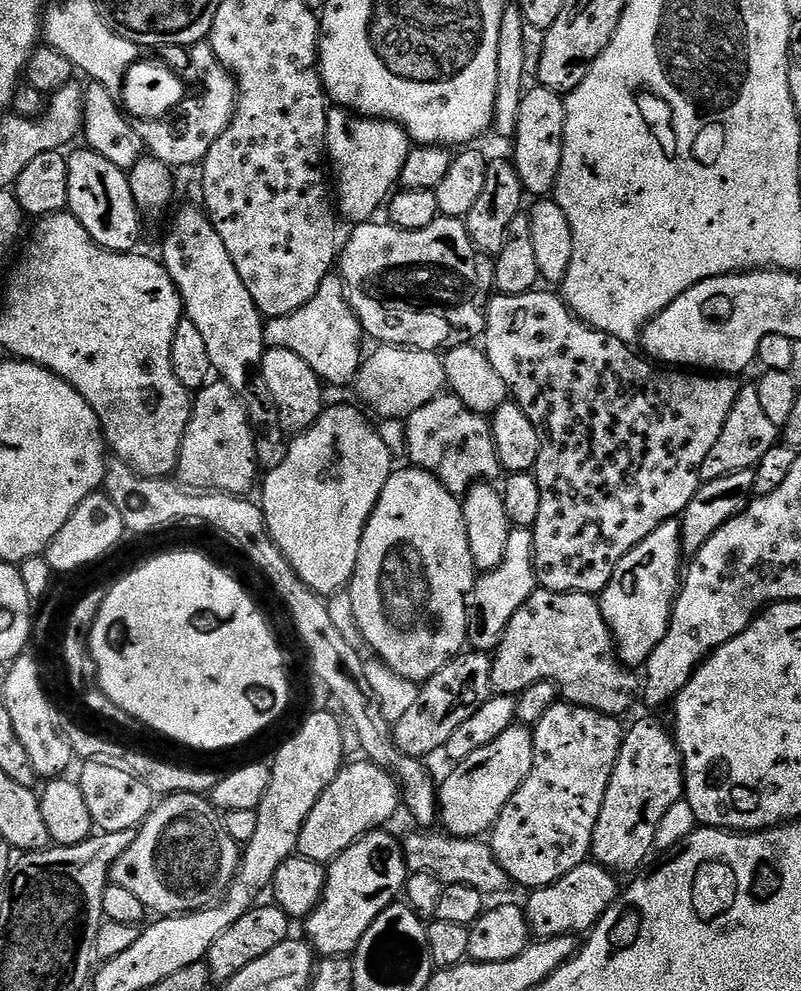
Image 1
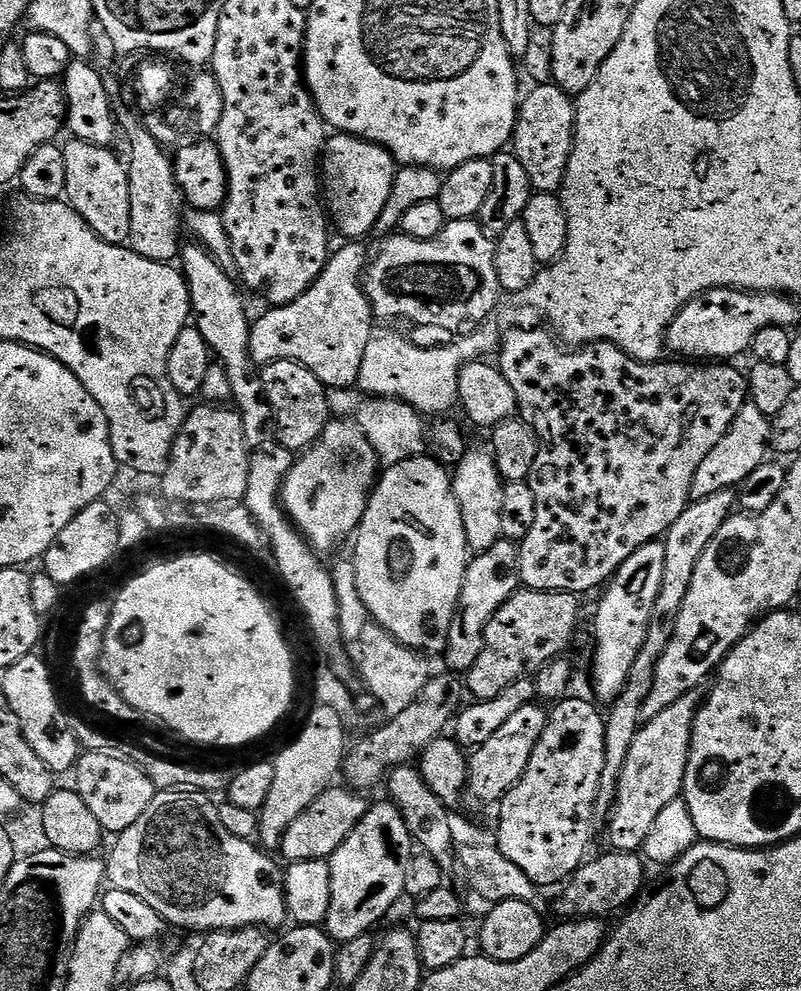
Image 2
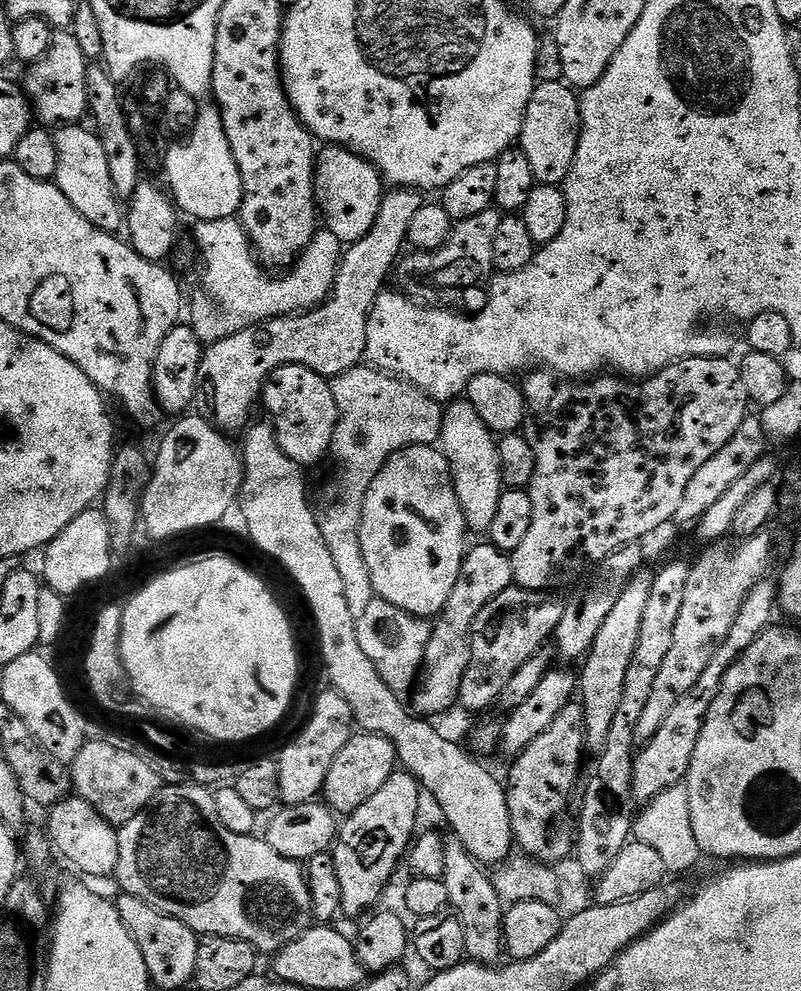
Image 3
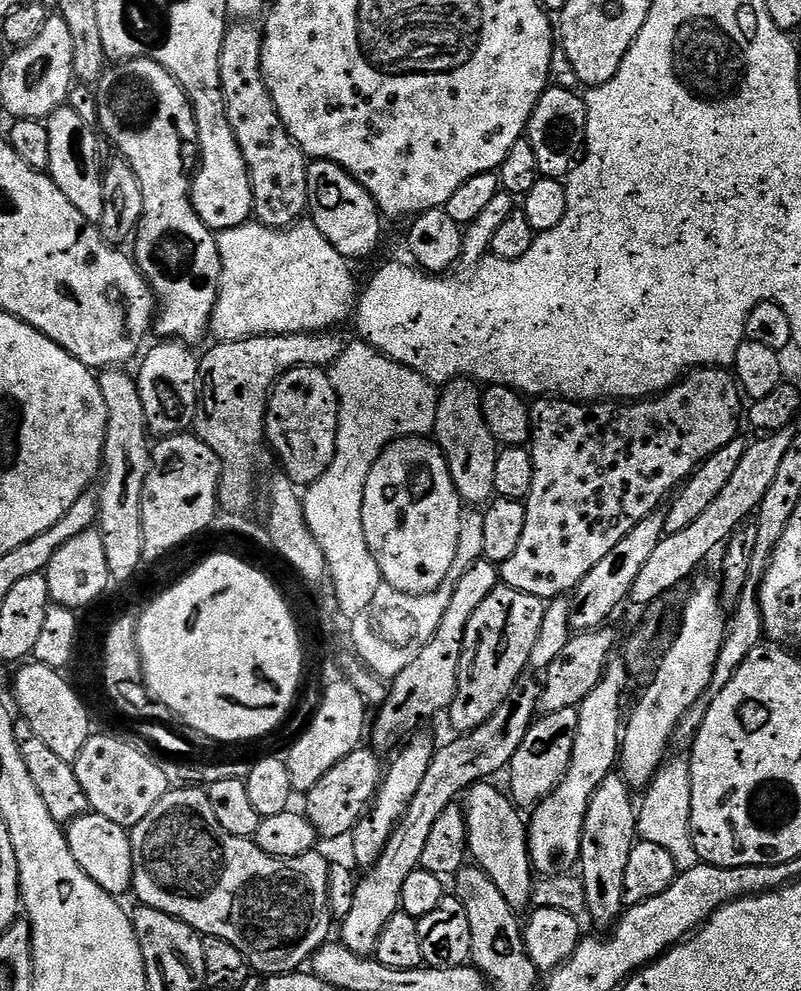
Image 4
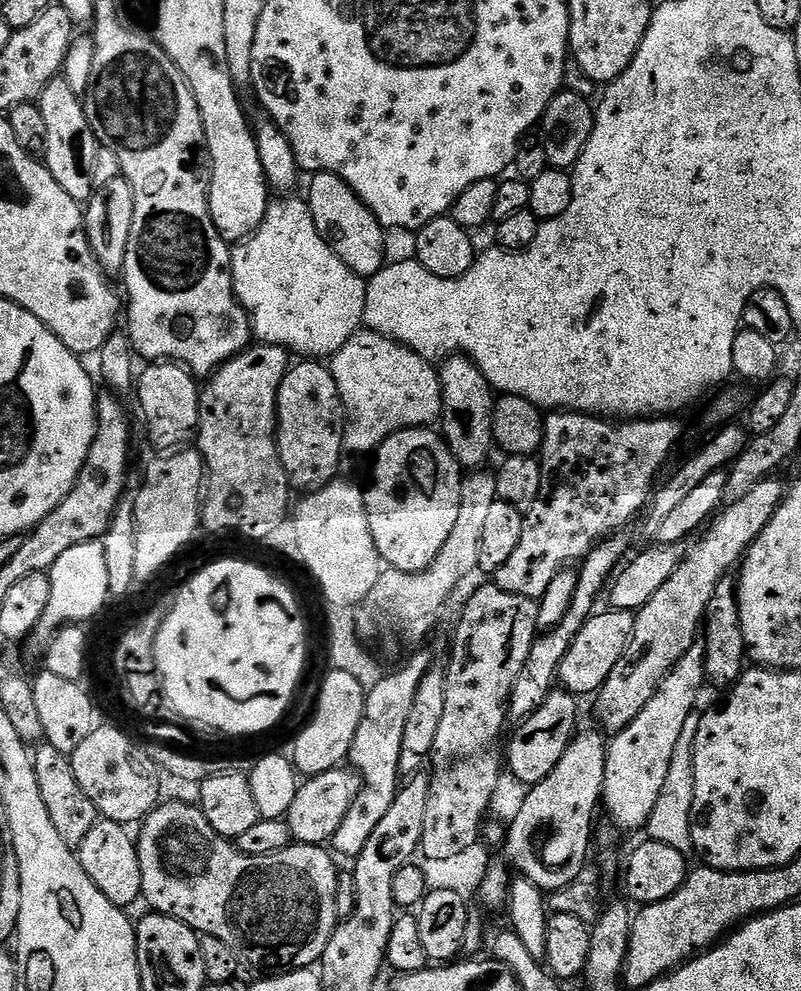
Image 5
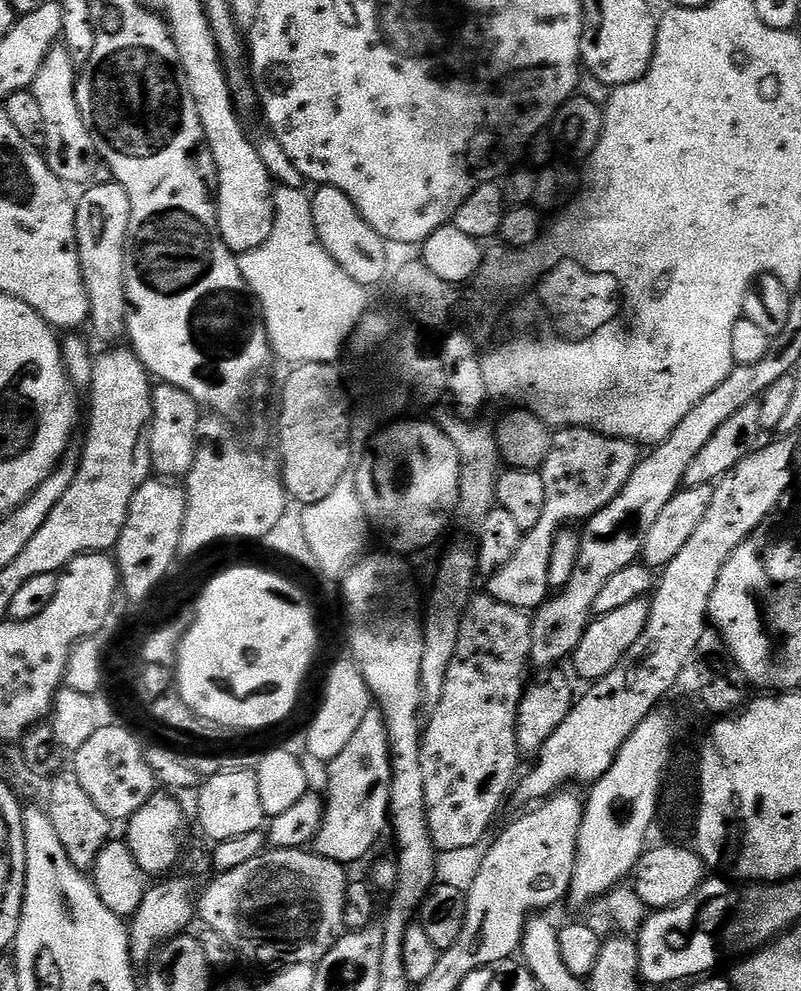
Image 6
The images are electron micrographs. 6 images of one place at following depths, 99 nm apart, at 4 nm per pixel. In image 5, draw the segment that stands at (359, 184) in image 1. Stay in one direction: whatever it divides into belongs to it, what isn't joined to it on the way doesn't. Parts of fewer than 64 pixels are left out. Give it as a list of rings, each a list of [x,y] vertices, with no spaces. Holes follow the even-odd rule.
[[[317,172],[311,177],[312,185],[308,188],[306,199],[310,206],[310,214],[314,214],[314,226],[318,226],[318,234],[338,254],[338,258],[354,274],[365,278],[378,274],[386,263],[384,257],[384,236],[386,230],[374,218],[374,214],[364,205],[362,198],[350,190],[342,178],[329,172]]]

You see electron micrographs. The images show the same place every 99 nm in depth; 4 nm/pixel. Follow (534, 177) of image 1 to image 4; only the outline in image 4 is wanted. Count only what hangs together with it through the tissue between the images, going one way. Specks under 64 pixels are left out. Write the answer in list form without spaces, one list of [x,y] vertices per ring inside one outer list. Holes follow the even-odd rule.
[[[551,86],[545,88],[530,114],[526,133],[526,139],[530,142],[530,146],[534,146],[534,155],[538,157],[541,177],[563,181],[581,159],[585,134],[584,96],[579,91],[571,92]]]

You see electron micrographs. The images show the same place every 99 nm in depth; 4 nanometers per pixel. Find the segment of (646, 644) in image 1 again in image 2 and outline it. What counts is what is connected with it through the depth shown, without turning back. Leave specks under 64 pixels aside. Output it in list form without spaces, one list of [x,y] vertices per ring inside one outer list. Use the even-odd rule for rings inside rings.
[[[663,543],[647,544],[634,550],[634,554],[622,562],[603,589],[604,597],[596,608],[596,653],[592,656],[592,688],[601,705],[611,706],[616,701],[618,694],[622,694],[622,686],[626,686],[626,678],[630,678],[630,670],[634,670],[634,658],[638,658],[638,650],[642,650],[642,642],[646,642],[654,602],[658,590],[662,590],[662,569],[665,567]]]

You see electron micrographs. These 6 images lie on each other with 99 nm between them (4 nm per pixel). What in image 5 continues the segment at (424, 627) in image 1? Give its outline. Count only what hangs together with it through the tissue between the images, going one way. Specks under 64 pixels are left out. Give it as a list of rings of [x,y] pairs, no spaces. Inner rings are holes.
[[[431,427],[403,428],[400,432],[394,433],[390,438],[386,438],[380,443],[379,448],[374,453],[374,459],[376,459],[376,465],[372,468],[372,481],[366,484],[364,494],[366,518],[370,522],[370,534],[374,534],[374,546],[378,546],[378,554],[384,559],[385,565],[389,568],[397,568],[403,572],[421,572],[422,570],[426,570],[430,566],[430,562],[434,562],[434,558],[438,558],[438,550],[442,550],[442,546],[446,546],[446,538],[450,538],[450,533],[454,530],[454,522],[458,519],[462,469],[452,456],[452,451],[444,443],[443,435]]]

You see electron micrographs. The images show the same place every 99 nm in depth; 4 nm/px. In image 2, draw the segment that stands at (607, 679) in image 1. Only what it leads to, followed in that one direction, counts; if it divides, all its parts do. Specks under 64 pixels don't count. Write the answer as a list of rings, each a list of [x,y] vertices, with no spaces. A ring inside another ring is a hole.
[[[521,590],[490,618],[484,631],[482,654],[466,673],[466,688],[476,700],[489,700],[514,682],[531,677],[537,670],[557,659],[576,636],[580,604],[571,592],[530,592]]]

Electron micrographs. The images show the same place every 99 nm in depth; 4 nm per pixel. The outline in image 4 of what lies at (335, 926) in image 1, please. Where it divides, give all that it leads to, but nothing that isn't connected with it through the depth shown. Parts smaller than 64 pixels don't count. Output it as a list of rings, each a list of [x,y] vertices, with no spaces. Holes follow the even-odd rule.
[[[424,730],[417,731],[413,736],[416,737],[408,745],[405,743],[399,749],[399,752],[401,751],[400,757],[389,768],[387,765],[380,781],[380,787],[376,789],[376,798],[370,805],[370,815],[358,821],[356,827],[350,833],[352,856],[356,859],[357,865],[355,864],[355,867],[357,869],[367,870],[376,863],[376,859],[380,857],[380,851],[384,848],[384,843],[390,838],[390,834],[403,818],[404,811],[410,806],[410,802],[414,798],[414,794],[418,790],[418,785],[422,782],[422,777],[425,776],[426,770],[430,770],[430,762],[434,758],[438,747],[437,741],[432,741],[424,733]]]

